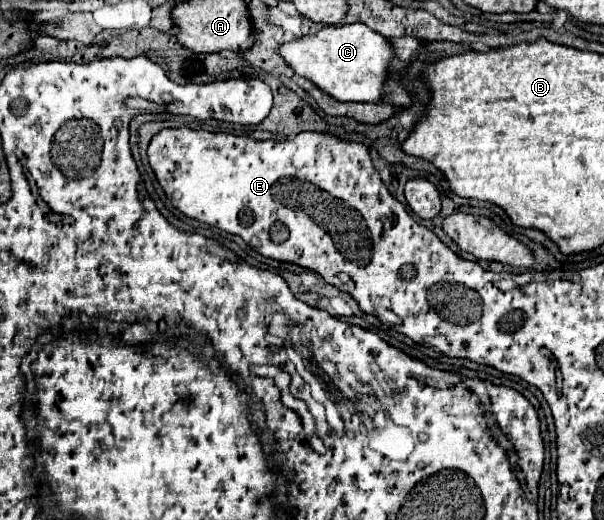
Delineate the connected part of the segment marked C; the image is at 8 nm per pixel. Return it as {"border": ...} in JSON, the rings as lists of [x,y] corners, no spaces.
{"border":[[[363,23],[353,25],[327,25],[315,35],[305,35],[279,47],[281,57],[301,77],[313,81],[321,91],[329,93],[337,101],[359,101],[359,103],[381,103],[385,79],[389,75],[391,59],[395,49],[389,39],[371,31]]]}

